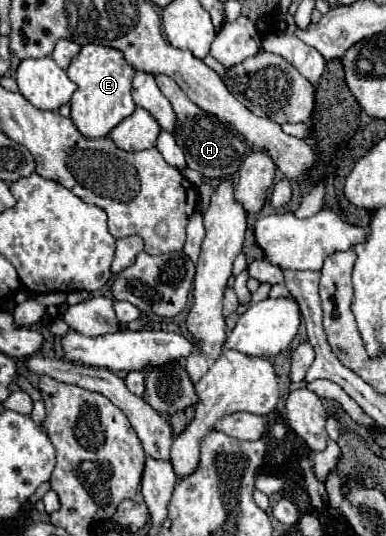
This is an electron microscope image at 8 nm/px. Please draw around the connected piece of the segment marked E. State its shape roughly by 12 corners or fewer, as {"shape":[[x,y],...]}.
{"shape":[[88,43],[66,71],[70,117],[106,137],[134,113],[136,69],[118,49]]}

